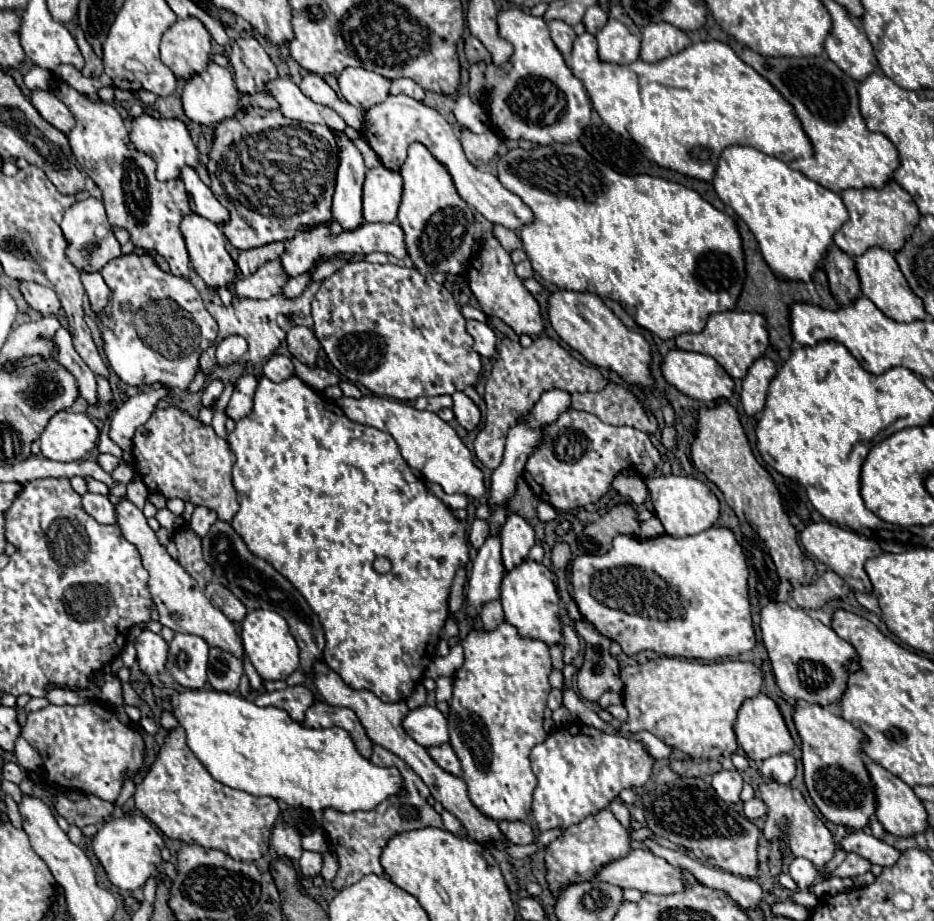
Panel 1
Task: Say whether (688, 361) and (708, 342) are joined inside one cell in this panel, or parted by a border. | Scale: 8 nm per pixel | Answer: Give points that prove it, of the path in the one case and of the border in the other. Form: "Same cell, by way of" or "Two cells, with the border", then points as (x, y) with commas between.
Two cells, with the border (677, 349), (711, 356), (731, 376)

